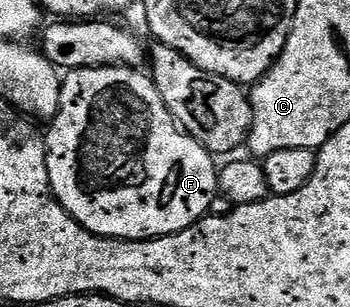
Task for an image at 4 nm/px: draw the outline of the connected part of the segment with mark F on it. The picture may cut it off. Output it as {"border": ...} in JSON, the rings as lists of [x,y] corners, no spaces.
{"border":[[[96,66],[71,70],[64,75],[61,83],[61,99],[58,112],[48,123],[49,130],[45,134],[45,151],[47,152],[47,172],[49,173],[49,189],[57,203],[70,214],[85,230],[99,235],[101,238],[122,238],[125,242],[144,242],[146,238],[162,238],[175,232],[183,232],[189,226],[200,222],[209,214],[211,200],[219,197],[217,188],[217,171],[219,169],[214,155],[204,150],[196,140],[177,125],[171,112],[163,104],[159,92],[155,88],[152,77],[148,73],[132,66]]]}

